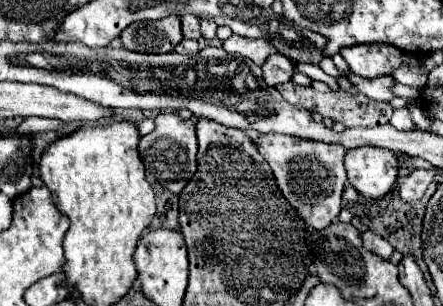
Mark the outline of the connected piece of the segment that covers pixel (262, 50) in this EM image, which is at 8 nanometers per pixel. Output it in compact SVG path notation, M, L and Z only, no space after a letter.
M231 35L227 41L223 41L223 49L227 53L239 53L251 59L255 65L263 65L269 55L277 53L273 43L269 43L267 39L247 39L239 35Z

